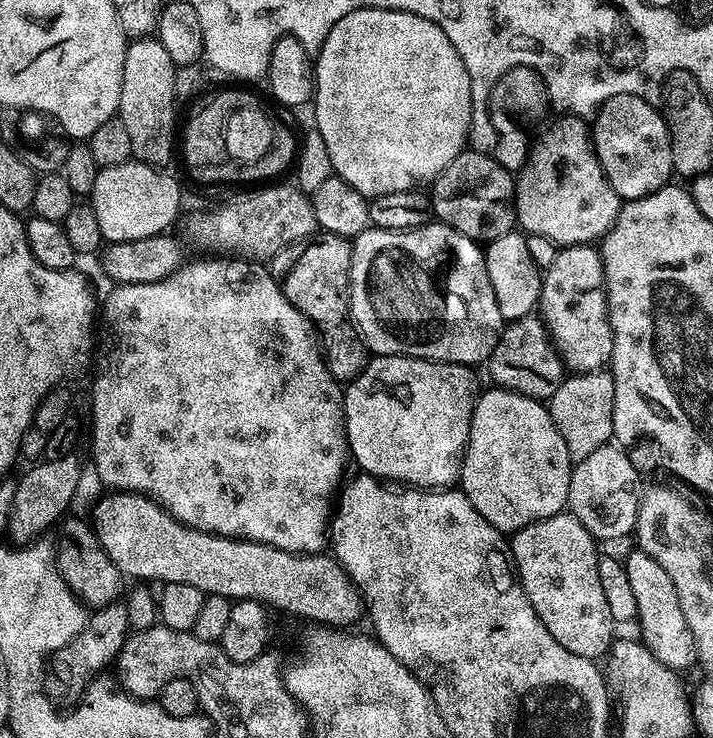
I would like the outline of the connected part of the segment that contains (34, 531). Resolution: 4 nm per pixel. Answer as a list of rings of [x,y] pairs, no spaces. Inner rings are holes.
[[[73,454],[62,458],[61,460],[50,460],[47,462],[36,462],[31,465],[32,468],[24,477],[19,477],[17,481],[18,494],[14,494],[14,510],[12,511],[12,523],[10,525],[11,535],[17,536],[17,541],[32,542],[37,538],[45,535],[44,531],[53,524],[59,525],[65,519],[67,508],[73,507],[72,499],[74,492],[77,489],[79,476],[82,469],[82,462],[80,462],[79,455]]]

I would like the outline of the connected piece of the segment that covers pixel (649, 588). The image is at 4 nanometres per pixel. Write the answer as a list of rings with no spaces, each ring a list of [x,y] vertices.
[[[639,548],[624,558],[624,569],[638,605],[637,623],[640,624],[641,641],[649,648],[662,665],[675,672],[682,671],[696,660],[696,643],[690,632],[685,615],[678,603],[673,579],[654,558]]]

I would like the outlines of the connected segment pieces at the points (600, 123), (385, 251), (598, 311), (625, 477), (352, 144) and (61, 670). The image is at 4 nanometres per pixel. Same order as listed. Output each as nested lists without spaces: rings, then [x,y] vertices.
[[[618,94],[600,105],[591,121],[596,157],[621,201],[654,194],[673,179],[668,121],[660,110],[657,105],[648,104],[637,96]]]
[[[429,222],[420,228],[395,232],[371,226],[359,232],[352,240],[352,269],[348,283],[348,307],[350,319],[364,342],[365,349],[377,356],[415,356],[418,360],[439,360],[441,364],[483,365],[494,346],[500,341],[500,333],[504,331],[506,322],[502,318],[502,310],[498,310],[498,302],[494,298],[494,286],[490,286],[490,274],[486,274],[486,262],[481,245],[469,236],[463,236],[458,230],[439,222]]]
[[[569,244],[561,247],[556,253],[554,262],[550,262],[550,266],[543,269],[542,272],[542,283],[540,285],[540,303],[538,305],[539,313],[542,315],[542,319],[545,324],[548,325],[548,333],[553,339],[553,343],[556,345],[557,351],[560,353],[561,359],[565,365],[573,373],[578,372],[595,372],[603,369],[605,365],[612,359],[612,322],[611,318],[608,317],[608,291],[605,288],[604,278],[604,260],[600,256],[599,247],[593,246],[592,244]]]
[[[605,446],[594,450],[594,454],[590,454],[590,458],[575,461],[572,469],[567,511],[586,528],[591,536],[596,537],[600,542],[620,540],[623,536],[631,537],[636,531],[642,483],[640,484],[640,472],[636,469],[635,462],[624,452],[627,451],[620,446]]]
[[[385,8],[354,10],[350,14],[346,14],[346,18],[338,21],[334,30],[330,30],[326,42],[315,57],[314,75],[316,77],[315,131],[322,134],[322,142],[326,142],[326,150],[330,150],[333,173],[350,186],[354,186],[354,190],[358,190],[362,195],[371,198],[382,194],[394,194],[398,190],[423,189],[425,186],[431,185],[432,181],[442,174],[442,170],[446,170],[446,166],[450,166],[450,162],[454,162],[454,158],[458,158],[460,152],[465,151],[472,113],[470,74],[466,74],[466,66],[462,62],[462,58],[458,58],[458,50],[454,50],[454,42],[450,42],[450,38],[446,38],[446,34],[440,29],[439,24],[430,22],[418,14],[398,10],[386,10]]]
[[[113,602],[97,607],[89,615],[88,621],[72,641],[59,648],[50,657],[46,668],[50,673],[50,683],[46,691],[53,701],[72,700],[76,702],[85,695],[86,689],[94,677],[105,671],[120,655],[122,646],[130,635],[130,614],[124,602]]]

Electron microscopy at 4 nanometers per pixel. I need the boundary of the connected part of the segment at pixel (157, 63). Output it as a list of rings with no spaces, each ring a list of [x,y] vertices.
[[[136,38],[124,49],[122,94],[118,118],[130,133],[132,155],[137,161],[153,166],[168,166],[172,147],[178,144],[178,101],[174,94],[176,63],[166,54],[158,38]]]

